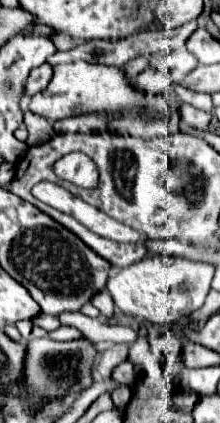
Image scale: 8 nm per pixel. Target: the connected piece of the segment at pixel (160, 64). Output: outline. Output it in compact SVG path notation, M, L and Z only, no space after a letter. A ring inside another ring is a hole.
M187 50L167 52L163 56L149 58L149 68L155 68L157 72L167 72L167 74L175 76L175 80L189 74L195 66L197 66L197 60L191 58L191 54Z

